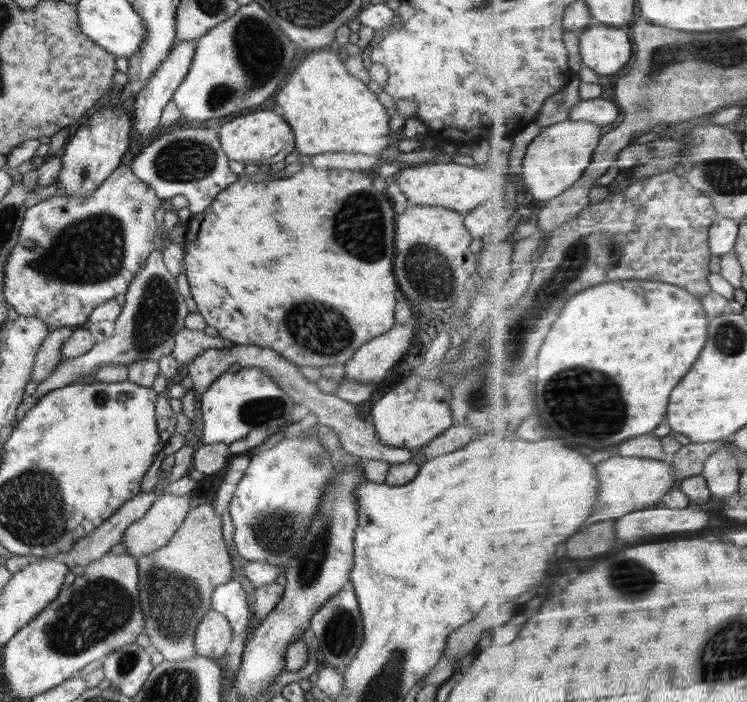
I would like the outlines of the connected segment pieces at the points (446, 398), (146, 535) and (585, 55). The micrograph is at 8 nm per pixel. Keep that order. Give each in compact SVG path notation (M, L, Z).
M410 376L404 384L384 394L372 406L373 426L378 438L388 446L417 450L426 446L453 425L450 411L451 391L441 381Z
M165 493L158 497L148 512L125 530L121 542L127 554L137 559L166 546L190 510L191 495L180 497Z
M594 23L580 37L581 54L585 66L598 74L610 76L620 72L634 54L634 44L626 28L612 28Z

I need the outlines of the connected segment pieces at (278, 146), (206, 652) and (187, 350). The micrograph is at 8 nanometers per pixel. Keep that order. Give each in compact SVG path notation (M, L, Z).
M270 110L234 118L232 122L221 126L218 137L222 150L229 160L245 164L276 164L276 162L284 161L286 154L294 150L294 136L290 126L284 122L282 116Z
M212 608L208 609L198 625L194 638L197 654L222 663L233 634L227 618Z
M184 326L174 335L174 348L171 355L179 365L186 365L192 363L198 355L202 355L210 348L231 349L233 346L234 343L228 339L212 338L204 331L192 330Z

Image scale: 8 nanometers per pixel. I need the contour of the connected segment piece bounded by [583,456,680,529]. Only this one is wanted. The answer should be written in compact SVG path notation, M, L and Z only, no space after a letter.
M618 456L618 458L610 458L602 462L597 469L602 483L601 496L593 516L589 518L590 522L587 520L583 529L604 520L619 519L639 510L659 506L665 496L680 485L674 465L669 460Z

